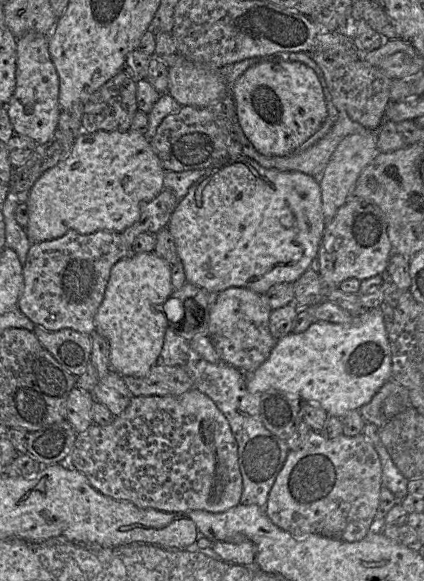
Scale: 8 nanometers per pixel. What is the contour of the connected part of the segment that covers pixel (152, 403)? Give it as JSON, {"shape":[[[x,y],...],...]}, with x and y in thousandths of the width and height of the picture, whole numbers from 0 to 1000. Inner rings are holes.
{"shape":[[[455,668],[420,682],[318,682],[302,701],[252,733],[215,730],[200,742],[182,747],[163,785],[165,804],[196,814],[219,840],[276,861],[304,862],[325,873],[361,874],[389,881],[486,880],[531,881],[566,866],[571,819],[561,799],[561,766],[542,731],[507,694],[483,678]]]}

